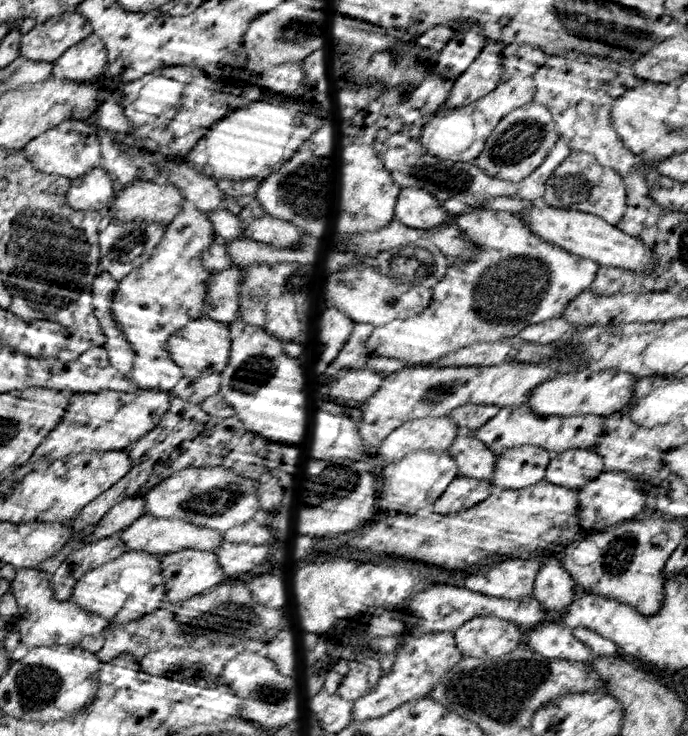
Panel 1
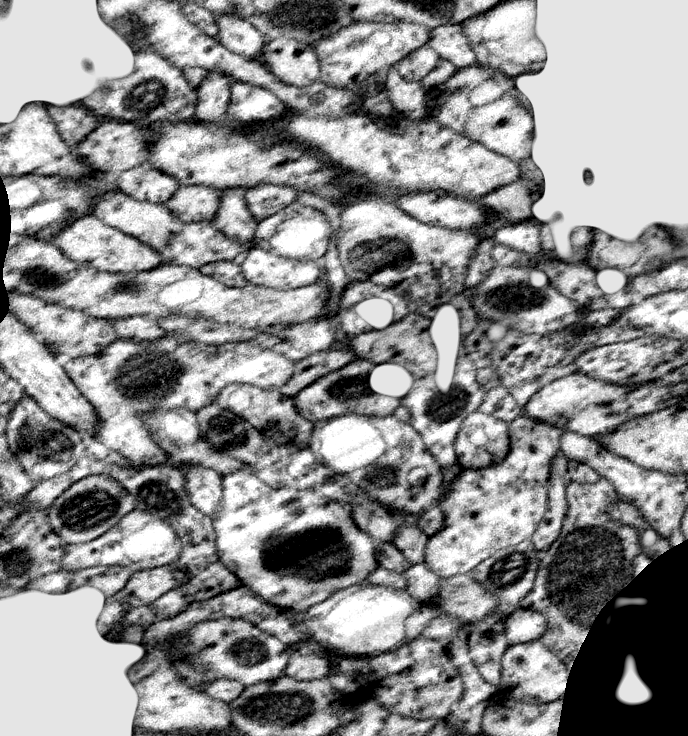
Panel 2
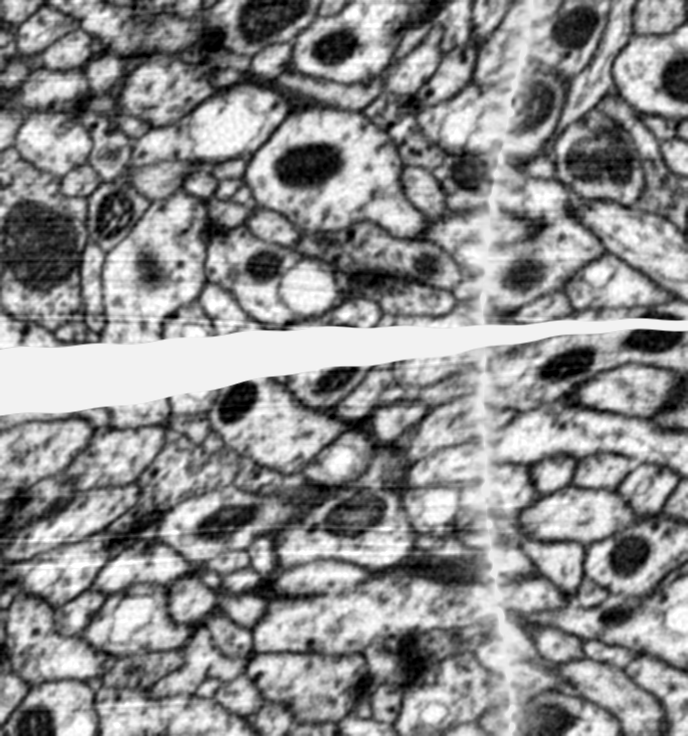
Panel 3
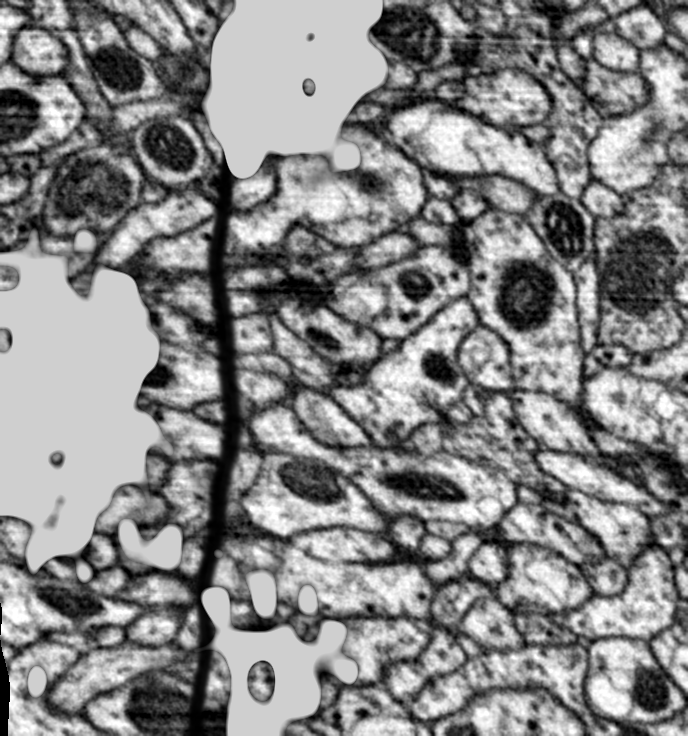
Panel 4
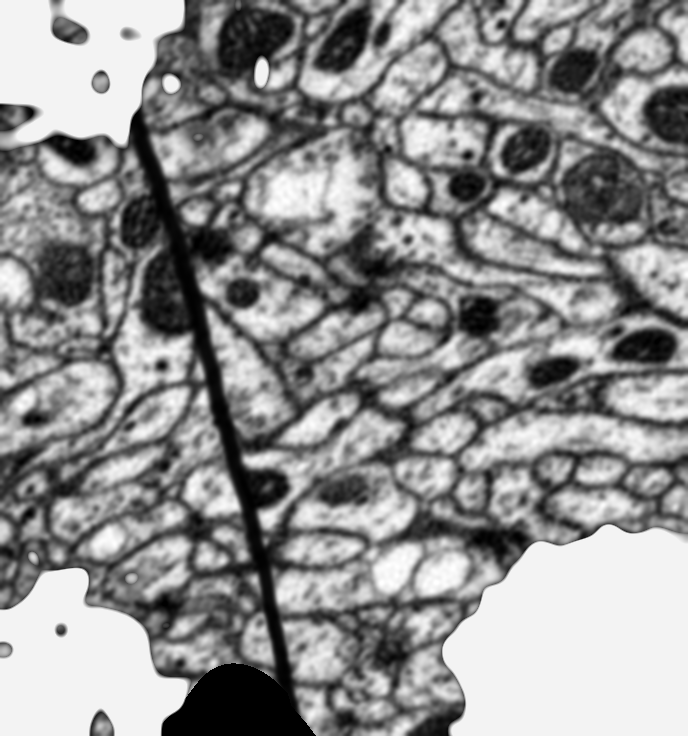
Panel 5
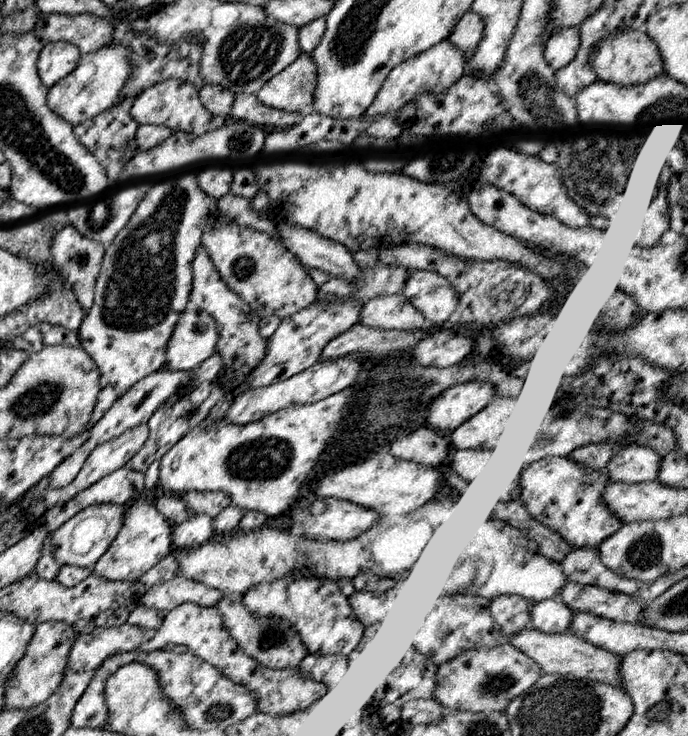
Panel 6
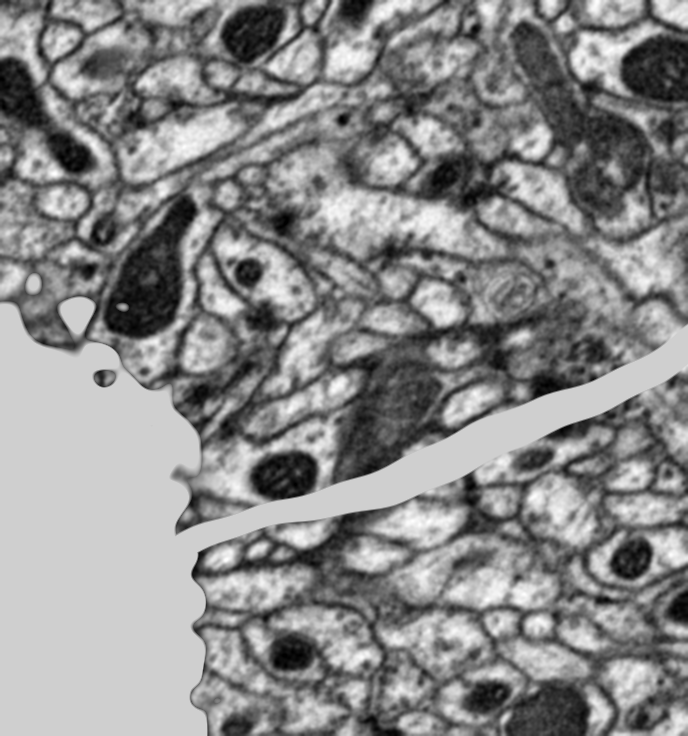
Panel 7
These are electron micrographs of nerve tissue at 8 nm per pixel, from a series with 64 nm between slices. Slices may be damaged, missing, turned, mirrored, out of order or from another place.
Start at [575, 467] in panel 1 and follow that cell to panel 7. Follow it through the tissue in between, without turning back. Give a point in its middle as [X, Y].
[639, 474]

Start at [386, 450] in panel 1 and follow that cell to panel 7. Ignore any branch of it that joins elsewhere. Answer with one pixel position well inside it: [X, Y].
[475, 400]

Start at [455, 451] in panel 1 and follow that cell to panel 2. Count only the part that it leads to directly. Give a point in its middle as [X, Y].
[233, 218]

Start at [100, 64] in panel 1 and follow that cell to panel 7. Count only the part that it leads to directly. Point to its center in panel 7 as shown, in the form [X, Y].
[59, 39]

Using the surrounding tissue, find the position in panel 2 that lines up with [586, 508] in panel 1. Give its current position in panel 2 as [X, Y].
[158, 145]

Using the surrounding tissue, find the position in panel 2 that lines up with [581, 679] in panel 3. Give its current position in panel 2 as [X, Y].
[234, 5]

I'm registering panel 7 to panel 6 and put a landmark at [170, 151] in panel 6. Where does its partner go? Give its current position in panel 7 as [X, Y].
[172, 125]

